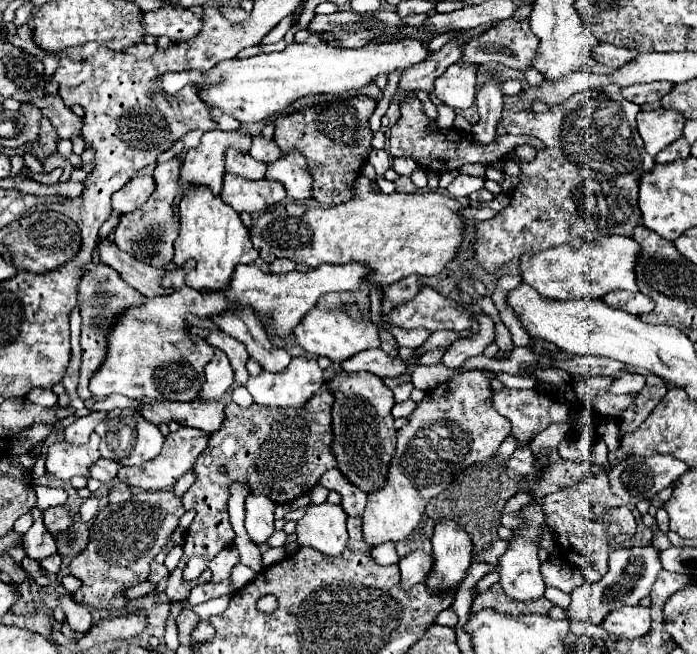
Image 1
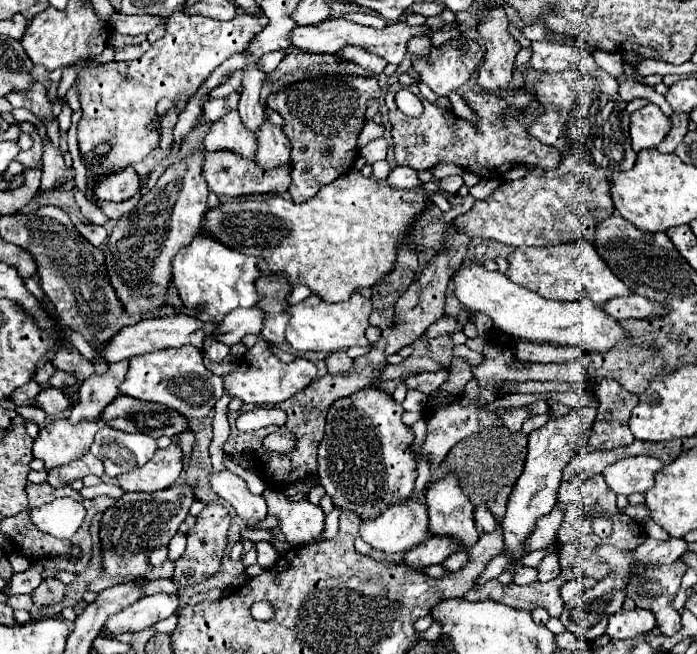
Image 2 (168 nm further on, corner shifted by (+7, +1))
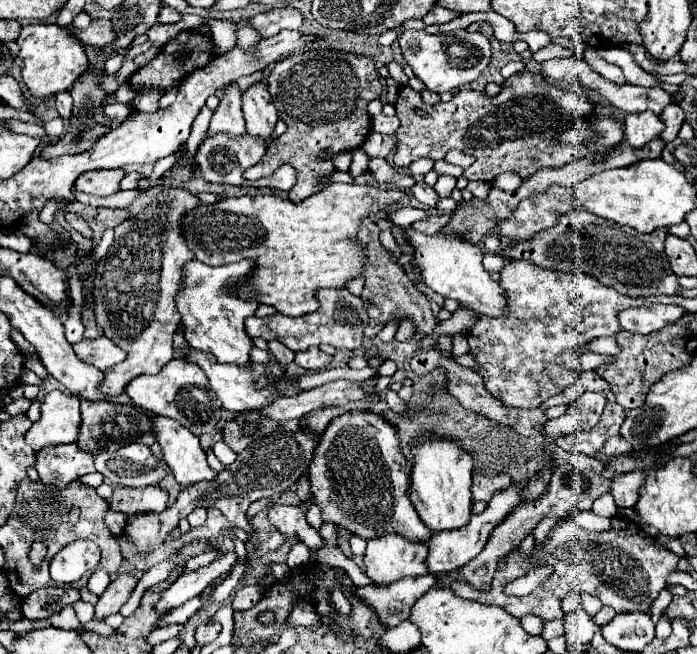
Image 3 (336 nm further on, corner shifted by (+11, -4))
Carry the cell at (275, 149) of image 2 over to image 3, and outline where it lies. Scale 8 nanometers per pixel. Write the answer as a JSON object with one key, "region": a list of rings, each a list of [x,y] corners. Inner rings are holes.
{"region":[[[258,81],[244,91],[242,109],[246,117],[246,131],[254,137],[270,141],[274,125],[278,121],[278,113],[272,95],[268,93],[268,85],[264,81]]]}

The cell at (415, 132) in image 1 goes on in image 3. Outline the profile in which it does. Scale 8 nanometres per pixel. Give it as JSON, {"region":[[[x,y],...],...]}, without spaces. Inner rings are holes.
{"region":[[[522,71],[516,73],[514,77],[504,81],[504,89],[500,95],[496,97],[486,97],[480,91],[470,91],[470,89],[462,89],[460,93],[456,93],[452,97],[452,101],[448,103],[438,103],[438,105],[426,105],[422,101],[422,95],[418,91],[414,91],[412,87],[402,87],[400,95],[394,103],[396,107],[396,117],[400,119],[400,127],[396,131],[398,137],[398,147],[394,153],[394,163],[398,167],[408,167],[412,161],[422,159],[422,157],[430,157],[434,161],[444,159],[444,155],[450,149],[458,149],[466,155],[474,155],[476,161],[472,163],[472,167],[468,167],[464,171],[464,177],[468,181],[494,181],[496,175],[512,171],[516,175],[520,175],[522,179],[530,177],[532,173],[536,173],[538,169],[546,169],[546,167],[562,167],[568,161],[574,161],[578,157],[584,157],[588,151],[584,145],[564,145],[560,141],[556,141],[556,137],[564,131],[570,129],[574,125],[576,119],[590,119],[594,113],[594,97],[586,91],[568,91],[562,87],[554,87],[550,85],[542,75],[538,73],[530,73],[530,71]],[[416,109],[428,111],[426,117],[420,117],[416,113]]]}

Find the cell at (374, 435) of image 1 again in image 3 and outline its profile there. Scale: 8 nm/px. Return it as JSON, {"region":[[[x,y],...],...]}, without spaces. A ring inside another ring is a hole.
{"region":[[[346,413],[336,417],[316,447],[316,457],[310,465],[308,479],[312,485],[314,503],[322,509],[322,519],[326,523],[336,523],[362,539],[376,539],[396,533],[414,543],[428,543],[428,537],[432,537],[432,531],[420,521],[414,505],[408,501],[410,465],[400,451],[396,429],[376,413]]]}

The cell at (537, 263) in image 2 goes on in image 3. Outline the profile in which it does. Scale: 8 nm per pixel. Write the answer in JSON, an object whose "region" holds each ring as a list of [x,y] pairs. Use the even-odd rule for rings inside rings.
{"region":[[[520,259],[520,261],[506,261],[504,269],[500,271],[500,287],[504,289],[504,297],[506,297],[506,301],[508,301],[508,309],[506,309],[504,317],[496,317],[496,319],[492,319],[492,317],[478,317],[478,321],[474,323],[474,327],[468,331],[468,345],[470,345],[470,355],[474,357],[474,361],[476,361],[476,365],[478,365],[478,373],[484,377],[486,389],[488,389],[494,397],[502,399],[506,405],[510,405],[510,407],[522,407],[522,409],[538,407],[538,405],[542,405],[546,399],[550,399],[550,397],[562,393],[568,385],[572,385],[574,381],[578,381],[578,379],[580,379],[580,373],[582,373],[580,357],[582,357],[584,353],[588,353],[588,343],[590,343],[592,339],[596,339],[596,337],[602,337],[602,335],[616,335],[616,333],[622,331],[622,329],[620,329],[620,323],[618,323],[618,313],[620,313],[620,311],[630,309],[630,307],[644,307],[644,305],[652,305],[652,303],[674,303],[674,301],[676,301],[676,295],[672,295],[672,297],[664,297],[664,295],[658,295],[658,297],[638,297],[638,299],[626,297],[626,295],[616,293],[612,287],[602,285],[598,279],[594,279],[594,277],[590,277],[590,275],[582,275],[582,273],[556,273],[556,271],[540,269],[540,267],[536,267],[534,263],[522,261],[522,259]]]}

